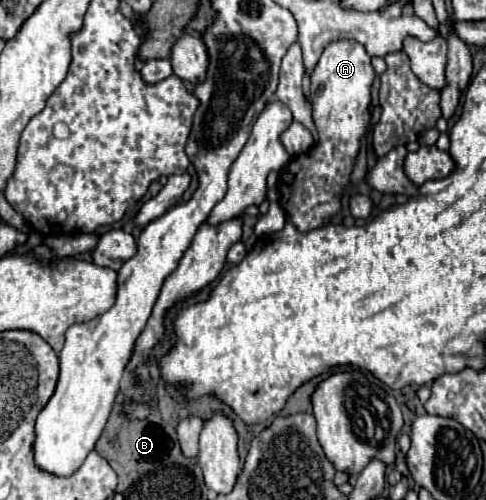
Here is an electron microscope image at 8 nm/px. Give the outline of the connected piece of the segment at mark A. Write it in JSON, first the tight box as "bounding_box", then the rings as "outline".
{"bounding_box":[277,39,375,233],"outline":[[[349,39],[327,45],[311,73],[309,103],[313,109],[313,123],[319,133],[319,143],[311,145],[309,151],[291,157],[291,161],[279,171],[277,183],[279,205],[283,207],[287,221],[291,221],[301,233],[325,227],[343,207],[343,189],[349,183],[361,149],[361,139],[365,137],[371,121],[373,79],[375,73],[371,67],[371,57],[363,45]]]}

